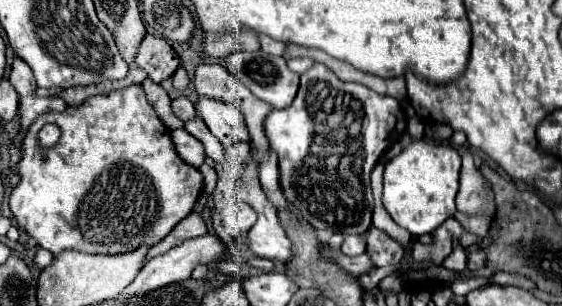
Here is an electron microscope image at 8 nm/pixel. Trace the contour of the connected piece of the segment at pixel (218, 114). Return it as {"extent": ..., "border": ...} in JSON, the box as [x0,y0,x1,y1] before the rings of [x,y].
{"extent":[196,98,250,146],"border":[[[200,98],[196,102],[196,110],[198,110],[198,116],[202,116],[206,126],[210,128],[210,132],[224,146],[232,146],[236,142],[250,142],[250,134],[248,134],[244,116],[242,116],[240,108],[234,108],[234,104]]]}

